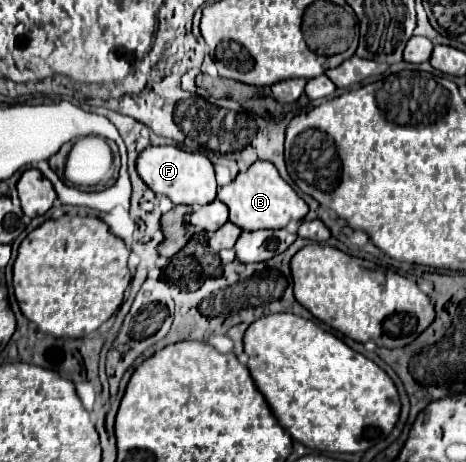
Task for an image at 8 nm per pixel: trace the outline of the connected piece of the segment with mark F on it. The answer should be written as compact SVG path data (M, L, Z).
M150 145L138 155L136 171L156 195L166 195L176 205L208 205L216 197L214 167L202 153L188 153L172 145Z

